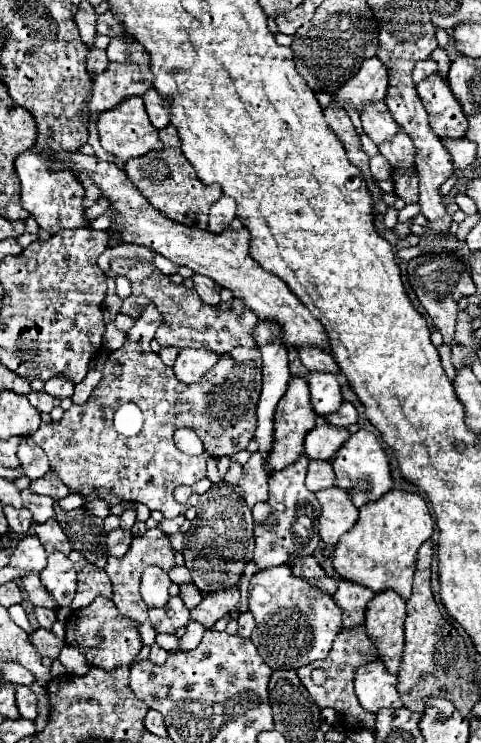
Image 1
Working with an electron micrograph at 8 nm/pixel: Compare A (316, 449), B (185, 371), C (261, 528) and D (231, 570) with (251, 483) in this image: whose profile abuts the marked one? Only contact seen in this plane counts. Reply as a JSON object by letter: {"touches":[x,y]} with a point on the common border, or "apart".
{"A":"apart","B":"apart","C":{"touches":[268,492]},"D":{"touches":[242,496]}}

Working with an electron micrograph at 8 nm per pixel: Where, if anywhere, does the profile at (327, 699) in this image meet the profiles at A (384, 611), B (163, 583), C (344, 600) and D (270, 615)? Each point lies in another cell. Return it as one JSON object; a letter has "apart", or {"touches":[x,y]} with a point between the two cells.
{"A":{"touches":[372,639]},"B":"apart","C":{"touches":[353,626]},"D":{"touches":[328,652]}}

